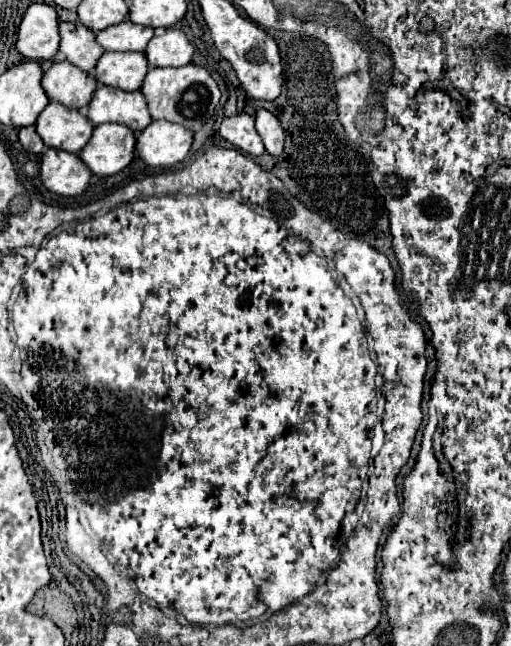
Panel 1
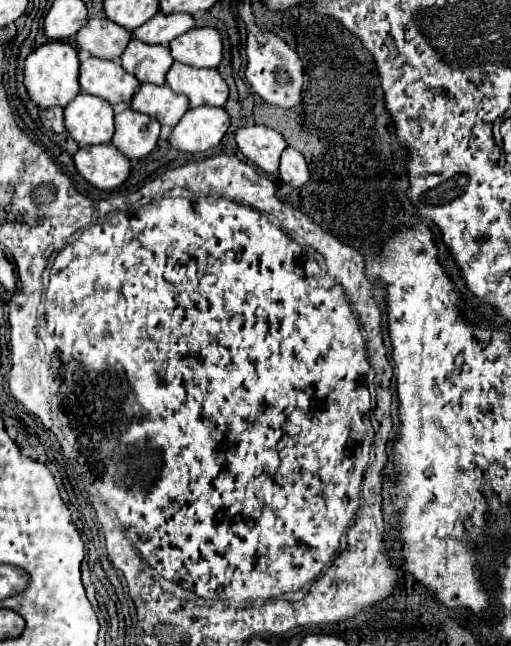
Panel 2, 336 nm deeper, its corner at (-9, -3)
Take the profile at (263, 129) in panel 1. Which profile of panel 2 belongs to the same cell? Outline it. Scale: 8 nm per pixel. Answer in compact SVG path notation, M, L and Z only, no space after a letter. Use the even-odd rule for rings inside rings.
M287 148L281 154L281 166L279 166L279 178L281 182L293 186L293 188L303 188L309 182L309 170L305 158L293 150Z

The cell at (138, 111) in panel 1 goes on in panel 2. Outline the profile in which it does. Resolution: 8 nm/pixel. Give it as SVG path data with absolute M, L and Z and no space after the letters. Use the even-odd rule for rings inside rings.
M141 84L131 100L131 108L157 118L159 124L175 126L189 110L189 102L183 94L175 94L167 84Z

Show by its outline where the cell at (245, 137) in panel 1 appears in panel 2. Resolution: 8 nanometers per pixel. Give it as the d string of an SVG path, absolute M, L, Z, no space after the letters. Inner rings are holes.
M245 126L237 132L237 146L243 156L265 174L275 174L279 170L279 158L287 148L287 142L279 132L267 126Z

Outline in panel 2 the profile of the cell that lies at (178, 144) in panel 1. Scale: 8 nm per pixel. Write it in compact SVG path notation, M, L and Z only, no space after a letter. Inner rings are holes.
M199 106L187 110L181 122L173 128L169 142L183 152L203 152L221 142L231 124L225 108Z

